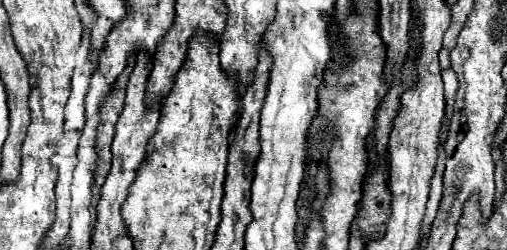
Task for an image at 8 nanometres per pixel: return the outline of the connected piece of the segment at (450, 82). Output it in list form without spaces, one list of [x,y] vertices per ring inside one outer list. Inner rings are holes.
[[[449,66],[449,68],[443,68],[441,70],[441,76],[443,76],[443,82],[445,82],[445,100],[447,100],[447,110],[445,110],[445,116],[447,116],[447,122],[451,122],[451,116],[453,116],[453,110],[455,110],[455,94],[457,94],[457,76],[455,76],[455,70]]]

